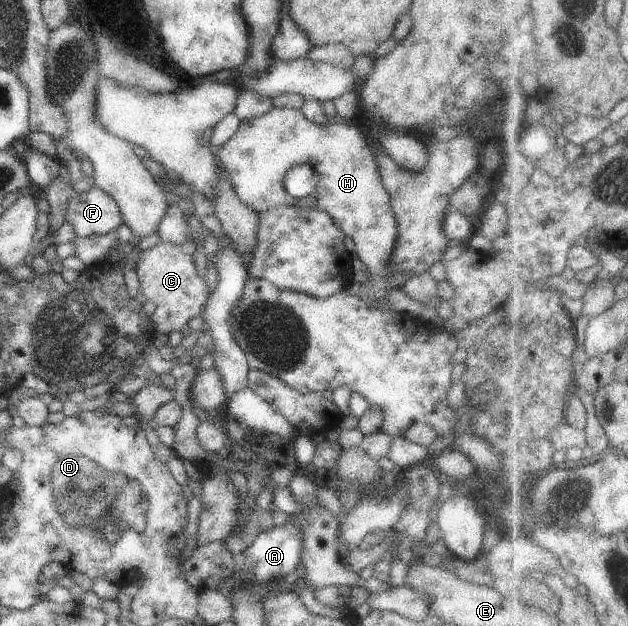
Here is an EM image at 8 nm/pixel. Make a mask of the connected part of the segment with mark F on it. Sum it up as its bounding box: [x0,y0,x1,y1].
[67,188,123,237]

